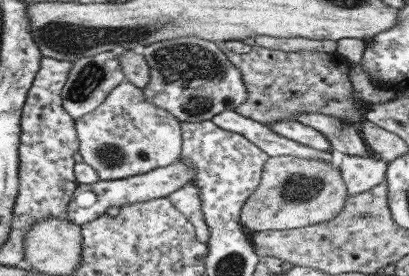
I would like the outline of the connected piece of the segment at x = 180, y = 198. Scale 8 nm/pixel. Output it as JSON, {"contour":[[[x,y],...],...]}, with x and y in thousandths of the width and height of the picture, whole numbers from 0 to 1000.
{"contour":[[[465,663],[408,714],[425,754],[433,754],[477,819],[482,866],[506,884],[513,870],[516,833],[496,772],[489,681]]]}

